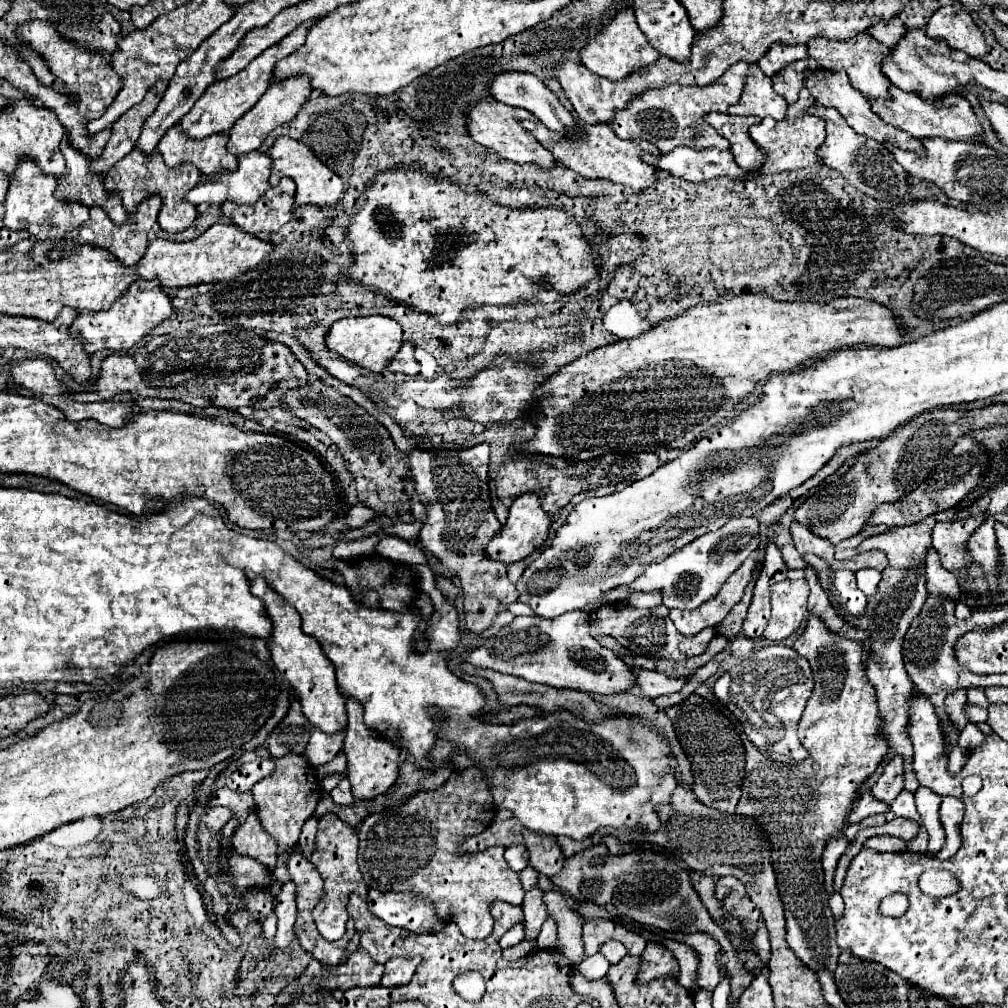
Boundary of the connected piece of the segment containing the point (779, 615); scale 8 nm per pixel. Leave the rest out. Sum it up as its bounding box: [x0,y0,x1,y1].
[766,580,808,642]

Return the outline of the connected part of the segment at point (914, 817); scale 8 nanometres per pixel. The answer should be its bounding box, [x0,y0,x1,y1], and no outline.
[892,790,922,826]

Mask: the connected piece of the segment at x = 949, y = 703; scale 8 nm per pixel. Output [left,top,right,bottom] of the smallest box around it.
[944,690,964,730]

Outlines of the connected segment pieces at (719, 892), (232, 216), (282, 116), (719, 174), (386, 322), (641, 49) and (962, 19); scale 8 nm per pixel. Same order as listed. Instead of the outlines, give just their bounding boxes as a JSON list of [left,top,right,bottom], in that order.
[[716,876,760,932],[222,178,294,238],[226,76,312,156],[654,148,748,182],[326,316,402,372],[582,10,660,82],[926,6,988,58]]

